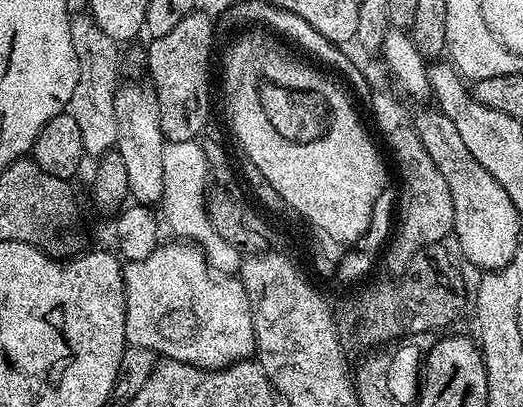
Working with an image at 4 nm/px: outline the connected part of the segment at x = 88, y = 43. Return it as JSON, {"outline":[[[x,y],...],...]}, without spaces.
{"outline":[[[75,16],[71,20],[73,52],[77,52],[79,75],[77,88],[71,97],[69,113],[81,128],[81,144],[84,155],[102,156],[116,149],[117,108],[115,94],[121,85],[119,79],[120,43],[113,40],[90,16]]]}

